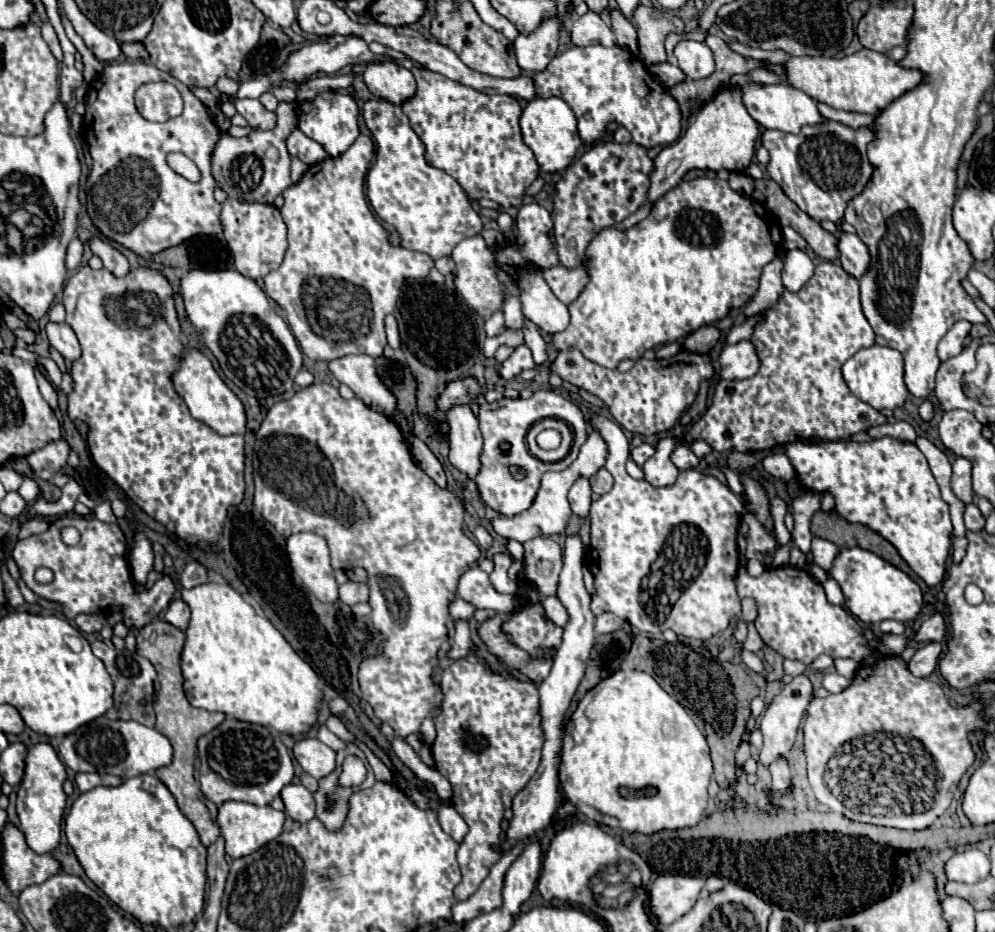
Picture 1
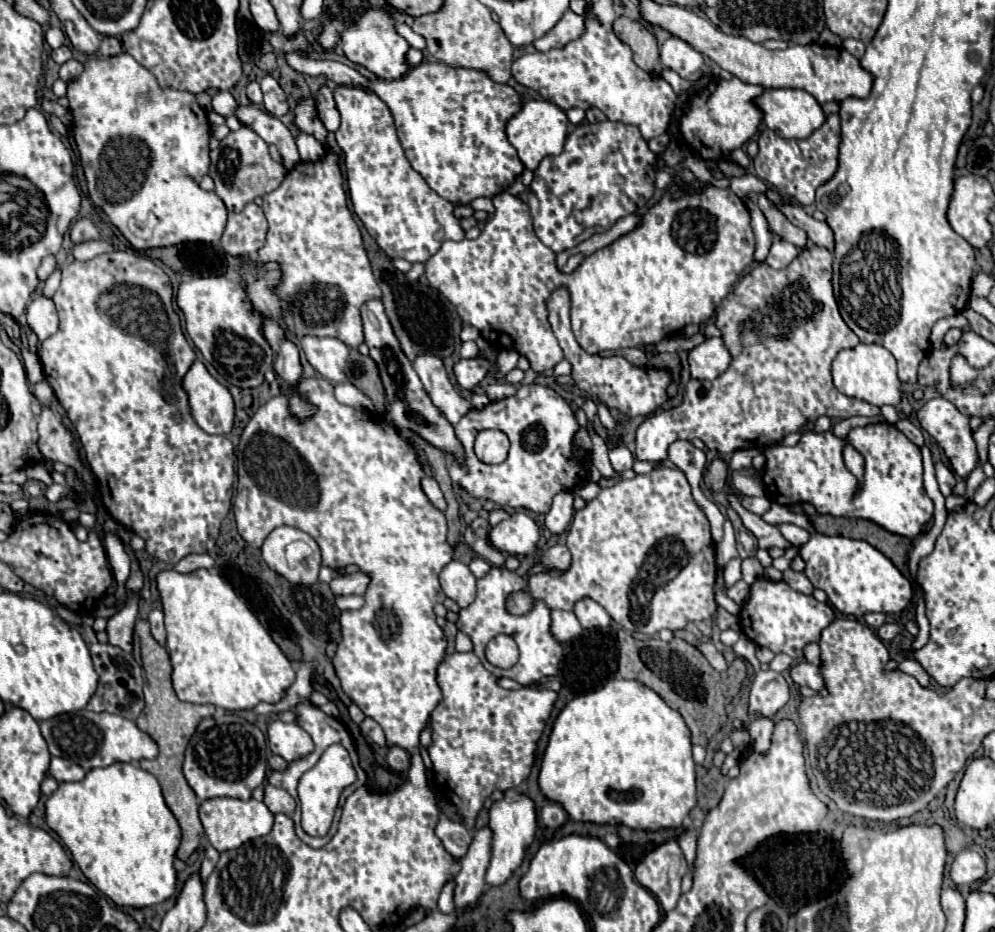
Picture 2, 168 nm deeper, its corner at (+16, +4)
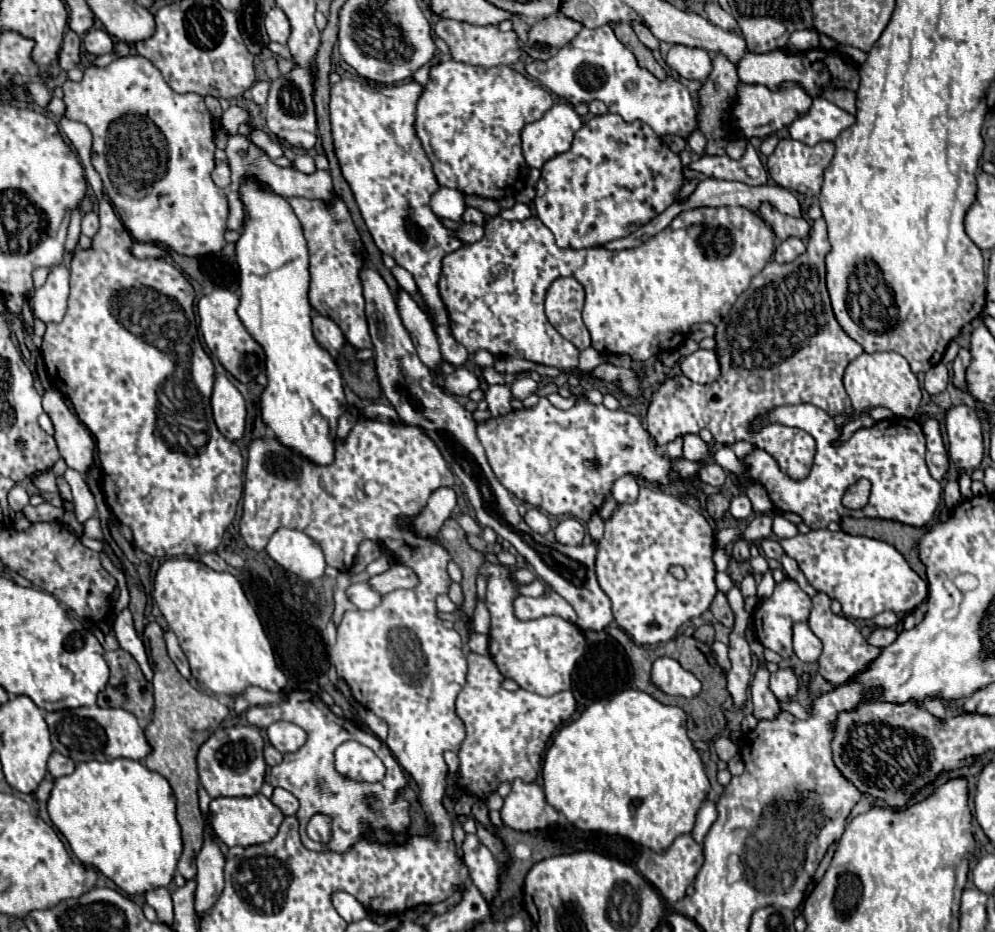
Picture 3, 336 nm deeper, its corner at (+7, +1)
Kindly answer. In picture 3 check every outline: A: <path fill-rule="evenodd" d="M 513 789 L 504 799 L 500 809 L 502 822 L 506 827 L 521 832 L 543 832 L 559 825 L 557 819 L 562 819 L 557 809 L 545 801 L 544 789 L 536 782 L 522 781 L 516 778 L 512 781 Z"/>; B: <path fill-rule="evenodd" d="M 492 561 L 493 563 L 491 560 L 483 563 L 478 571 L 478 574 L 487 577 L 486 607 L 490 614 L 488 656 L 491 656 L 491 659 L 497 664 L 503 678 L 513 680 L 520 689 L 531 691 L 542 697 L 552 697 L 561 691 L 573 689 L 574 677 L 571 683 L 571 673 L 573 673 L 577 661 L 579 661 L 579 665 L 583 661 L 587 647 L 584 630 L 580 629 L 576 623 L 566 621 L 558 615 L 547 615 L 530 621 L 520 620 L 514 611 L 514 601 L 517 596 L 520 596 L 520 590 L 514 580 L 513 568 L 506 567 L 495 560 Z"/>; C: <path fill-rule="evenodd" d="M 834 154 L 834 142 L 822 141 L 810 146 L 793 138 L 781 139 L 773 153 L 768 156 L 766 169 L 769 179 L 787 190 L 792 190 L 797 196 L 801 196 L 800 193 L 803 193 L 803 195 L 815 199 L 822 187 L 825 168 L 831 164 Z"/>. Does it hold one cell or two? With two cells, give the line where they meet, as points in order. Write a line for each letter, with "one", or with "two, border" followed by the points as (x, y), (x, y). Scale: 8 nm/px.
A: one
B: one
C: one

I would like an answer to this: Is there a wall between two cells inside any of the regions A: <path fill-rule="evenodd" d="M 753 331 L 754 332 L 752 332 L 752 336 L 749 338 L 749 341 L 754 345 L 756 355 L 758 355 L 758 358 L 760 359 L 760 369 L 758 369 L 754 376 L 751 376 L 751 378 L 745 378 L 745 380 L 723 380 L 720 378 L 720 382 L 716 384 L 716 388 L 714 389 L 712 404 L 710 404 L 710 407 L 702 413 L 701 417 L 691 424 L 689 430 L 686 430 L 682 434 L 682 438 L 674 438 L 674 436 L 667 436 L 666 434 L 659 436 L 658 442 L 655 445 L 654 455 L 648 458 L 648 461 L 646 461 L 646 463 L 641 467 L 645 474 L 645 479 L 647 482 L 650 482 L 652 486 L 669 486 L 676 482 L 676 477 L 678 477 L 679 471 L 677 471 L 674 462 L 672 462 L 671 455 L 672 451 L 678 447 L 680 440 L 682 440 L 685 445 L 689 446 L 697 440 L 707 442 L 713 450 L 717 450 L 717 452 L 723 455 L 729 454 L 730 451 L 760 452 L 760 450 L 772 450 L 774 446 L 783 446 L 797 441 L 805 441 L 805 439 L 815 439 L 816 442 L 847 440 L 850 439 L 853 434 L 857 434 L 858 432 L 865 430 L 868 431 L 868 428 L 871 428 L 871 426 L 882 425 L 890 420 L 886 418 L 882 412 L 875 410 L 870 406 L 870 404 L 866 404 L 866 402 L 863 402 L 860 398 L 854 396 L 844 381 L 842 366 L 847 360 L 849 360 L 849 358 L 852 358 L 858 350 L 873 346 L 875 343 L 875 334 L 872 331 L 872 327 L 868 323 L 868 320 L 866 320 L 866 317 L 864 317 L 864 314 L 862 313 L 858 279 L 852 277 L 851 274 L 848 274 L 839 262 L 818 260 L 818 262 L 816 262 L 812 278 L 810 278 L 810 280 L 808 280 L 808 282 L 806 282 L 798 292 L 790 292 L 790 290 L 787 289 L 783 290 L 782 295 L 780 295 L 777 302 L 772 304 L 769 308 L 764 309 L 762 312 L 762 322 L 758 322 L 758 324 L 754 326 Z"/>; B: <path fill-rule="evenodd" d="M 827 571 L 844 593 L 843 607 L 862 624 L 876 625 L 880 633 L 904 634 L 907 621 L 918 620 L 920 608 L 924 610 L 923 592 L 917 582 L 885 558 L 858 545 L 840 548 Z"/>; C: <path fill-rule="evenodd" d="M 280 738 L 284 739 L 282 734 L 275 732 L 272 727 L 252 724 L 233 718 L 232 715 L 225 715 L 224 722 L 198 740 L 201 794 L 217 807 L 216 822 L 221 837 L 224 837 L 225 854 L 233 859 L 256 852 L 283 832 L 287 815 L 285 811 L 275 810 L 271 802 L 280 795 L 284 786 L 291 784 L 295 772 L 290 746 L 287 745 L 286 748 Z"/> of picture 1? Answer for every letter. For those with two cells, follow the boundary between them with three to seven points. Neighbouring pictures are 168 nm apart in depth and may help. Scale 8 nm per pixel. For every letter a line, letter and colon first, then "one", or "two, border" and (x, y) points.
A: one
B: two, border (905, 624), (897, 619), (883, 619), (877, 626)
C: two, border (270, 805), (257, 805), (247, 801), (228, 800), (217, 807)

